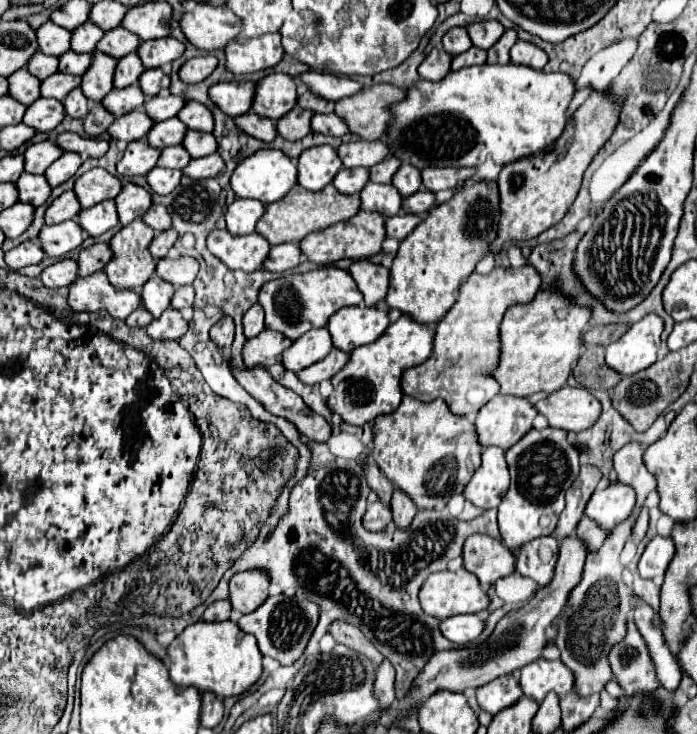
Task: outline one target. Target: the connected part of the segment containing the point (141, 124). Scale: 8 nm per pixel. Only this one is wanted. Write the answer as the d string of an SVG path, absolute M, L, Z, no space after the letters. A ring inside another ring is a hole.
M139 109L127 113L127 115L121 115L121 117L115 117L115 121L109 125L107 133L113 137L113 139L123 139L123 141L137 141L137 139L145 139L147 131L151 129L153 121Z

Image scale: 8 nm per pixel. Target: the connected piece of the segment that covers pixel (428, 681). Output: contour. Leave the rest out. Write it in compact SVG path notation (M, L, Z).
M577 535L563 537L559 561L555 567L555 579L547 587L539 589L527 605L511 611L511 615L505 615L497 623L493 635L485 643L481 643L477 647L437 651L429 659L427 667L423 669L423 675L419 675L419 679L415 681L415 695L411 695L411 703L407 703L407 707L419 705L423 699L433 695L435 691L447 689L447 691L463 693L467 689L477 689L501 675L515 673L517 669L529 665L531 661L537 661L541 657L541 651L547 645L545 629L551 625L551 621L555 621L555 617L567 603L571 589L579 585L579 581L583 577L583 567L585 567L587 555L589 555L589 547L583 539L579 539Z

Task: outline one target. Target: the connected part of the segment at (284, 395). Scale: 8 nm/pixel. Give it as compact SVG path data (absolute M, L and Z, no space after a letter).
M253 367L253 369L245 369L245 371L233 371L233 375L235 375L235 379L239 381L239 385L241 385L251 397L255 397L267 411L271 411L273 415L279 415L279 417L285 417L287 421L291 421L291 423L297 427L297 431L299 431L301 435L305 435L307 439L317 441L317 443L323 443L323 441L327 441L327 437L331 435L329 423L327 423L321 415L313 413L313 411L303 403L303 399L301 399L299 395L295 395L293 391L289 391L289 389L285 389L283 385L279 385L277 381L273 381L273 377L271 377L263 367Z

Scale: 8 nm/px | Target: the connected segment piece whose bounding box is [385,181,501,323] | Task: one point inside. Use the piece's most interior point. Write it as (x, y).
(439, 254)

